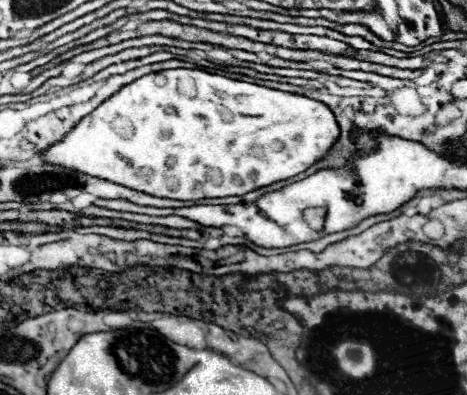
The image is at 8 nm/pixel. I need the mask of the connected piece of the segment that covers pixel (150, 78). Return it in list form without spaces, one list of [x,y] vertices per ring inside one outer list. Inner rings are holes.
[[[178,68],[154,72],[126,84],[94,112],[84,116],[64,140],[58,140],[52,148],[40,152],[40,158],[48,164],[96,176],[152,196],[202,200],[214,196],[242,196],[250,190],[292,178],[324,158],[338,140],[338,134],[340,130],[332,110],[318,100],[232,80],[202,68]]]

